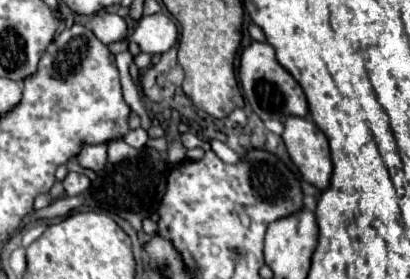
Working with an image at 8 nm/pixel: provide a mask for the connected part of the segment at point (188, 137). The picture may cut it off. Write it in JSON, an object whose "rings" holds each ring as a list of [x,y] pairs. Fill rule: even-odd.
{"rings":[[[185,132],[185,134],[181,134],[181,142],[185,144],[185,148],[197,148],[197,146],[201,146],[201,148],[209,148],[209,144],[207,142],[203,142],[197,134],[193,134],[193,132]]]}

